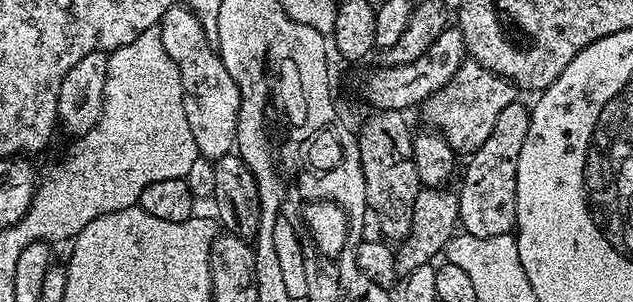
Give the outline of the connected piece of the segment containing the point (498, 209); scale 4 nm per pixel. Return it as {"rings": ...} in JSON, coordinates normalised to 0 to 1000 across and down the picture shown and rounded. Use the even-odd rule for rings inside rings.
{"rings":[[[814,328],[790,368],[784,411],[765,474],[750,507],[741,510],[736,576],[730,586],[730,626],[724,642],[724,728],[728,755],[754,785],[810,775],[815,758],[815,553],[821,526],[821,487],[834,460],[837,361]]]}

